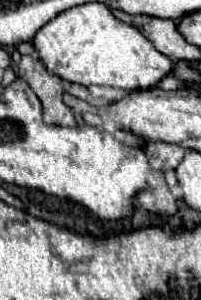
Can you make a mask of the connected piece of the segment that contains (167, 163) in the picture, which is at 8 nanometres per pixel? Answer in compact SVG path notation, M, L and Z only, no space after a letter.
M149 142L145 146L145 152L147 152L147 158L149 158L149 164L155 168L155 170L171 170L175 168L183 156L185 156L185 148L177 146L177 144L157 144L157 142Z

